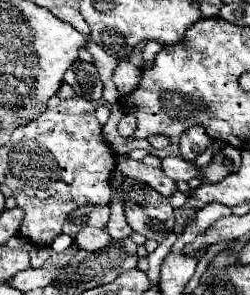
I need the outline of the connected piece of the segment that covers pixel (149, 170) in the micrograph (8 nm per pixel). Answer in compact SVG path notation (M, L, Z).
M146 155L142 161L134 161L128 157L119 156L115 161L116 170L124 173L126 177L134 177L150 185L154 191L162 193L164 197L170 197L178 191L176 181L172 181L162 171L162 159L156 155Z

